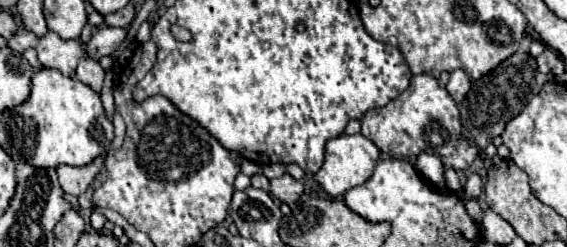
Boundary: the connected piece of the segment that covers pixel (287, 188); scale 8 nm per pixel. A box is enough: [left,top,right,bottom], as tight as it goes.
[270,175,302,205]

